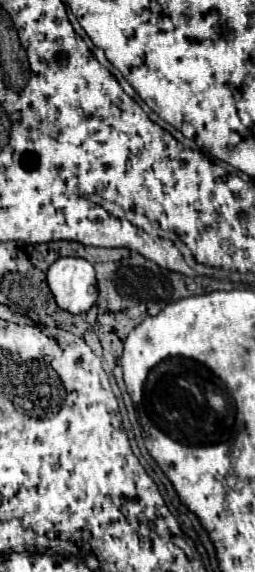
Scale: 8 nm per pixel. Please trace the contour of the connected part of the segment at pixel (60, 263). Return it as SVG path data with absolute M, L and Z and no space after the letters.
M58 258L48 270L56 304L72 314L88 312L98 296L94 266L84 258Z

